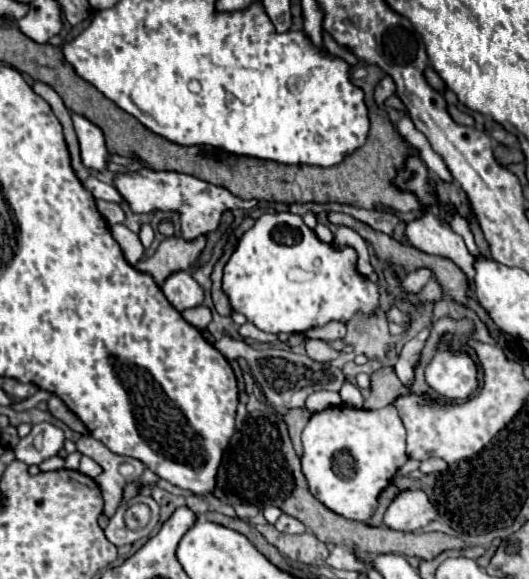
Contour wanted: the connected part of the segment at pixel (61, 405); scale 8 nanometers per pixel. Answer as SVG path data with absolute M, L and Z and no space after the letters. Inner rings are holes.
M52 395L50 397L50 401L48 401L48 409L50 409L50 413L56 417L56 419L60 419L60 421L64 421L72 431L78 431L78 433L88 433L88 429L86 429L86 425L66 407L66 403L60 399L60 397L56 397L56 395Z

